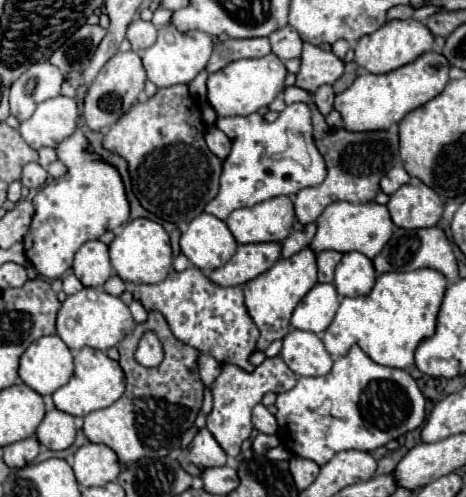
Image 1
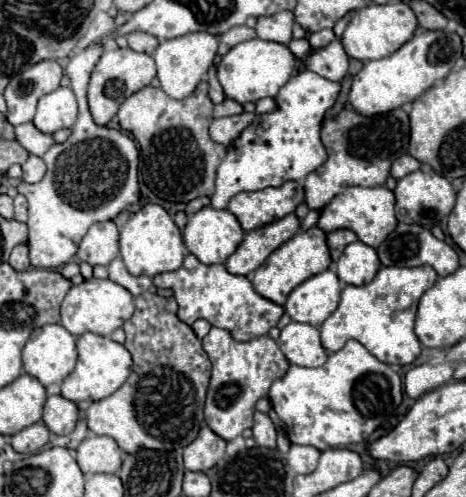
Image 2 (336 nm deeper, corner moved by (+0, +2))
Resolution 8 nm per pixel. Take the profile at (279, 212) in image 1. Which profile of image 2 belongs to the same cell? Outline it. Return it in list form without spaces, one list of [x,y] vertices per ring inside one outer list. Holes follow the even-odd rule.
[[[291,180],[279,188],[239,192],[229,200],[227,208],[237,216],[243,230],[255,230],[295,212],[303,198],[303,186]]]

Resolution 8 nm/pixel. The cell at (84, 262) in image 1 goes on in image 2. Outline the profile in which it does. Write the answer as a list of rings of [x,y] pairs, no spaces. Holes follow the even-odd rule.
[[[109,220],[109,222],[93,224],[85,234],[85,238],[81,240],[77,256],[81,262],[87,262],[91,266],[97,264],[107,266],[119,254],[117,240],[119,240],[119,232],[115,222]]]

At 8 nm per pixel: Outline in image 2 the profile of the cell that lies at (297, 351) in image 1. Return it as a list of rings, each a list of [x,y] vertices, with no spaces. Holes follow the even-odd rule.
[[[289,322],[277,340],[285,358],[295,366],[323,366],[327,352],[319,340],[319,328],[301,322]]]

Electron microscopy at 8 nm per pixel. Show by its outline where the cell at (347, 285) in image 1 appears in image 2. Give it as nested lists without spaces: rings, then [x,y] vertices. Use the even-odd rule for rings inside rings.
[[[357,240],[355,244],[349,244],[343,250],[343,256],[339,258],[335,272],[339,280],[343,280],[345,284],[361,286],[361,284],[371,282],[379,268],[381,264],[379,264],[375,248]]]

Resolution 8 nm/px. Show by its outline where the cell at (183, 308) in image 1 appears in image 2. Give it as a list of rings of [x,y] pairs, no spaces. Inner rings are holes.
[[[187,254],[183,266],[175,272],[163,272],[153,278],[157,288],[171,288],[175,292],[175,300],[179,304],[179,318],[185,324],[193,324],[199,318],[205,318],[209,324],[217,328],[225,328],[239,342],[249,342],[257,336],[267,334],[273,326],[277,326],[283,316],[283,306],[259,296],[251,286],[247,276],[235,276],[227,272],[225,264],[203,264],[193,254]]]

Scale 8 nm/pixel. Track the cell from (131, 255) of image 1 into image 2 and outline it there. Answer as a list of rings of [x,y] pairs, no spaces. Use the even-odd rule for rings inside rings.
[[[147,204],[129,218],[129,222],[121,228],[119,250],[121,250],[121,258],[127,266],[127,270],[131,274],[135,274],[135,276],[145,274],[149,278],[153,278],[161,272],[177,270],[185,258],[185,244],[183,244],[181,232],[175,226],[173,218],[159,204]]]

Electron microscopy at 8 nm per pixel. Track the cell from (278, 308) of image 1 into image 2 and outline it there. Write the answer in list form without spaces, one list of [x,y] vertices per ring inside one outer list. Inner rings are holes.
[[[313,226],[309,230],[297,232],[291,240],[287,240],[287,244],[281,244],[275,252],[271,252],[271,256],[265,260],[265,264],[253,272],[251,282],[253,282],[253,288],[261,296],[283,306],[289,292],[295,286],[299,286],[303,280],[319,274],[321,270],[327,270],[329,264],[331,264],[331,254],[327,248],[327,236],[319,226]]]

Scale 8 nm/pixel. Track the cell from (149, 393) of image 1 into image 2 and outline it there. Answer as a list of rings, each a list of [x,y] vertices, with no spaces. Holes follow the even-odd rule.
[[[151,292],[135,298],[135,312],[127,324],[123,324],[127,334],[125,348],[133,356],[133,372],[115,394],[91,402],[85,412],[89,430],[115,438],[123,452],[135,454],[141,448],[185,448],[195,440],[203,424],[211,362],[193,328],[183,324],[175,312],[175,298],[163,298]]]

